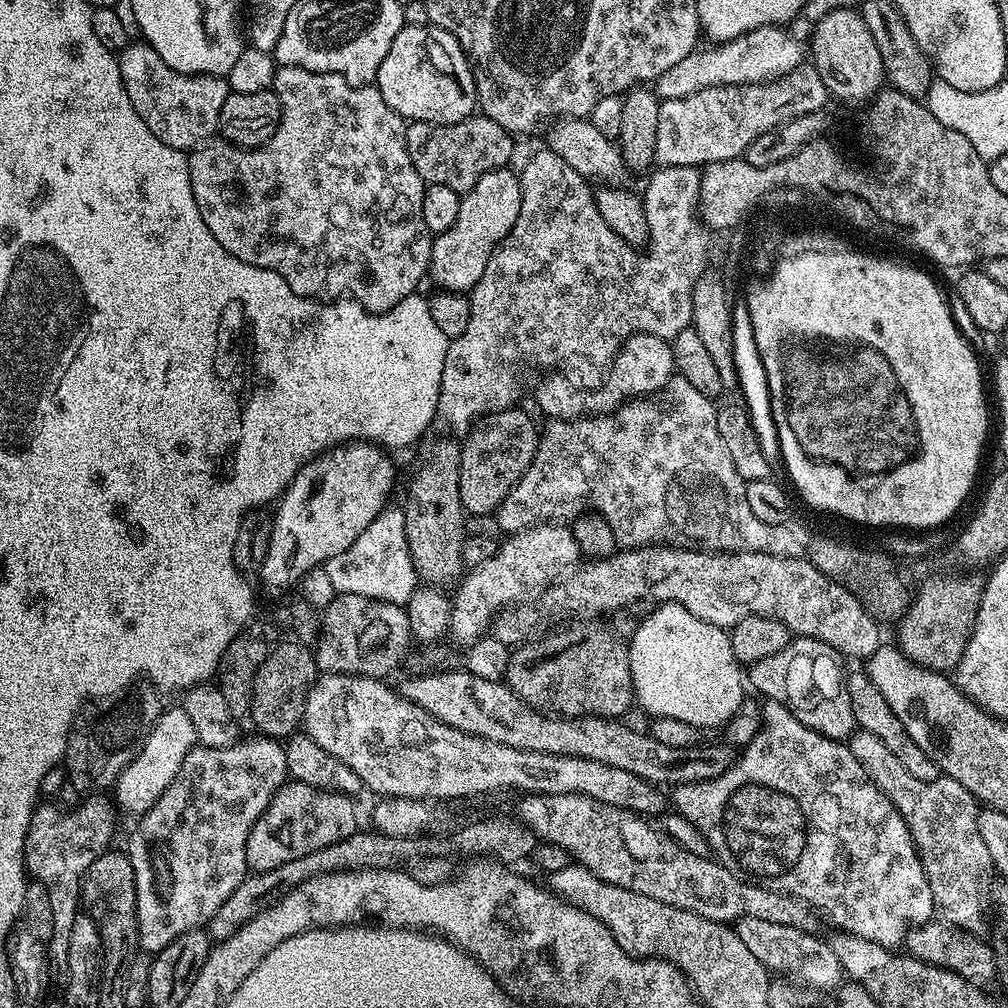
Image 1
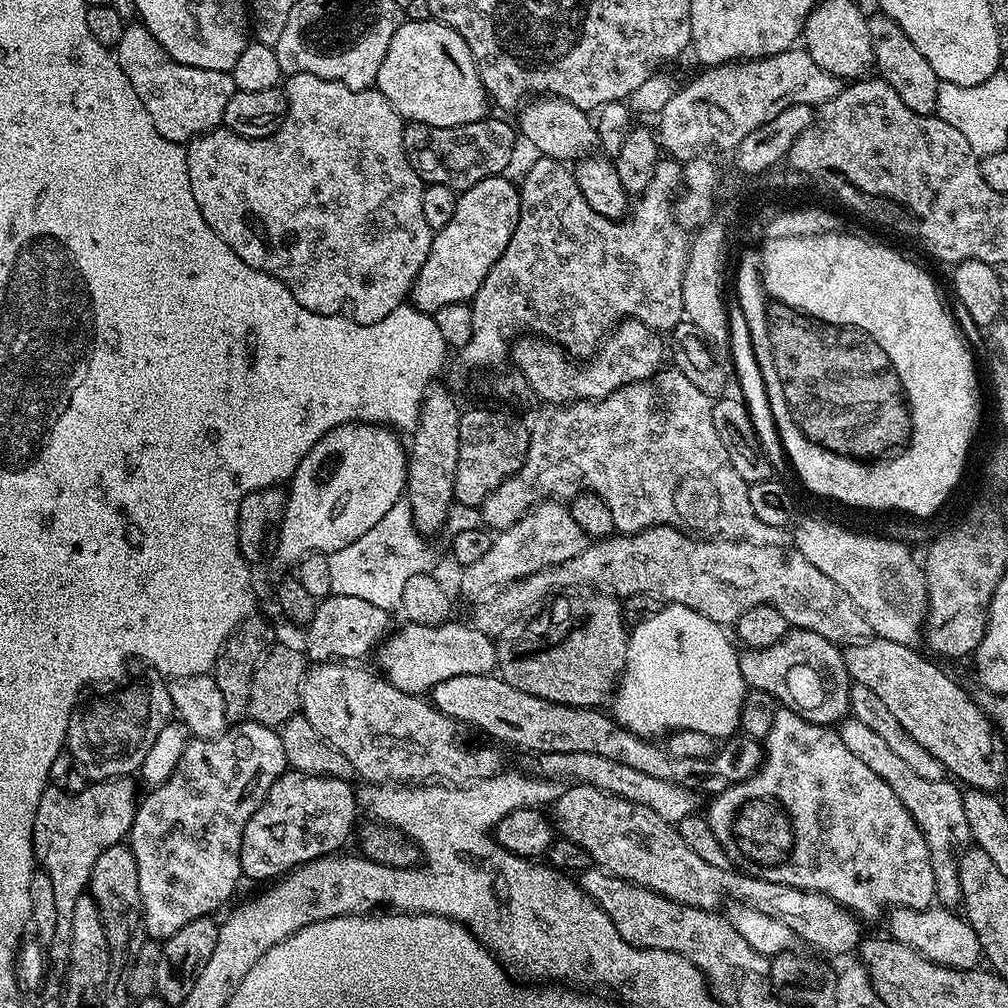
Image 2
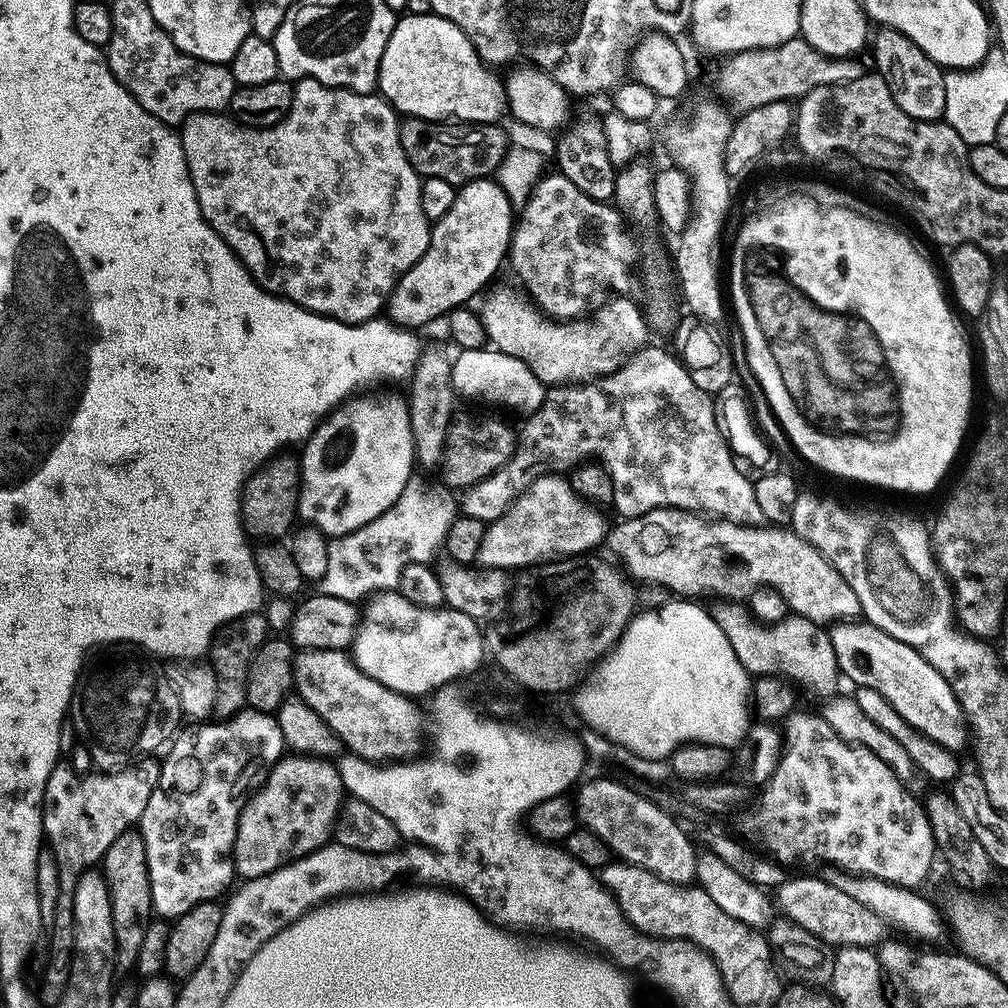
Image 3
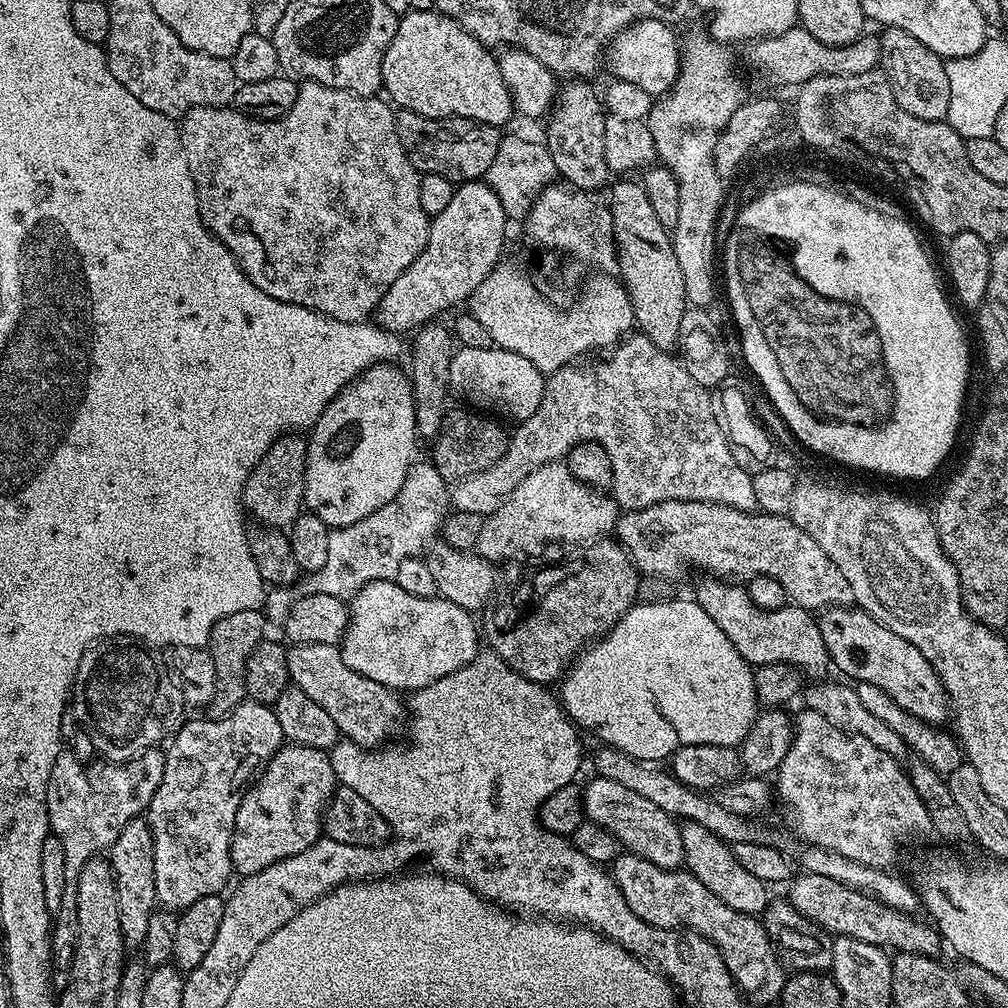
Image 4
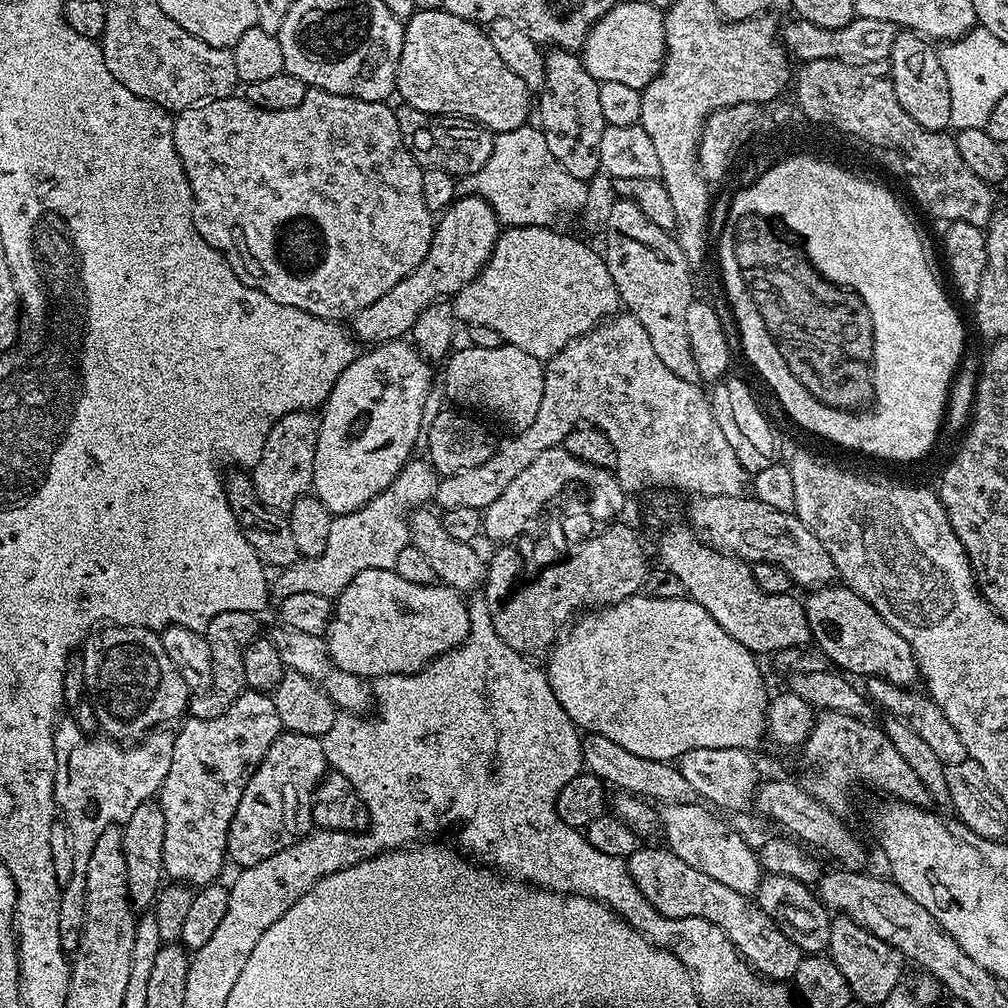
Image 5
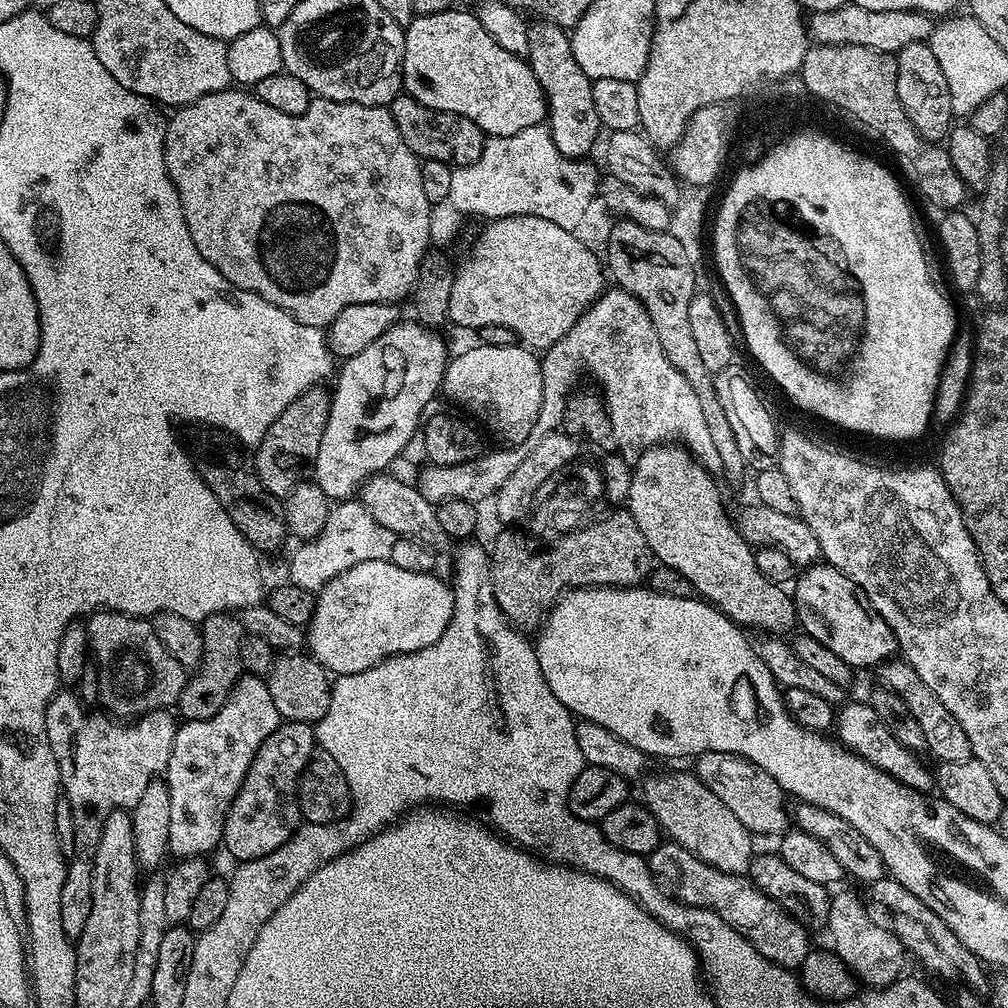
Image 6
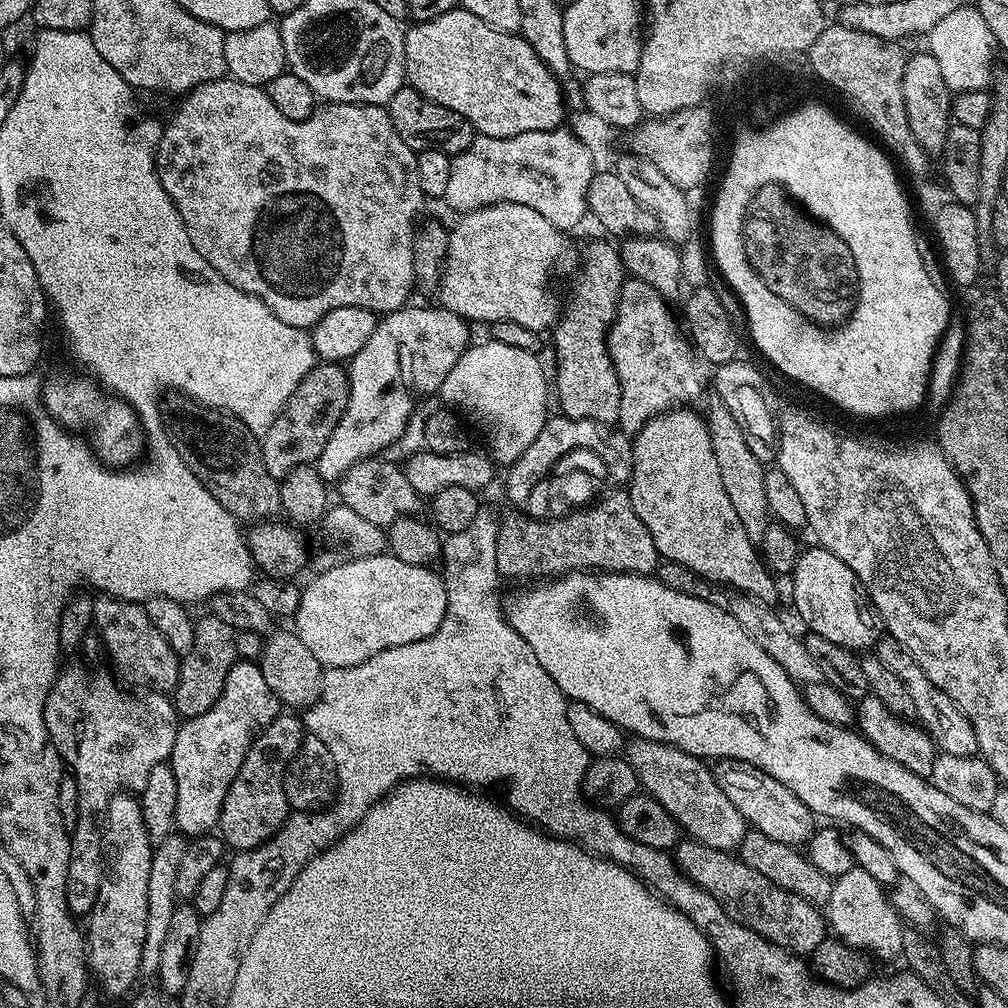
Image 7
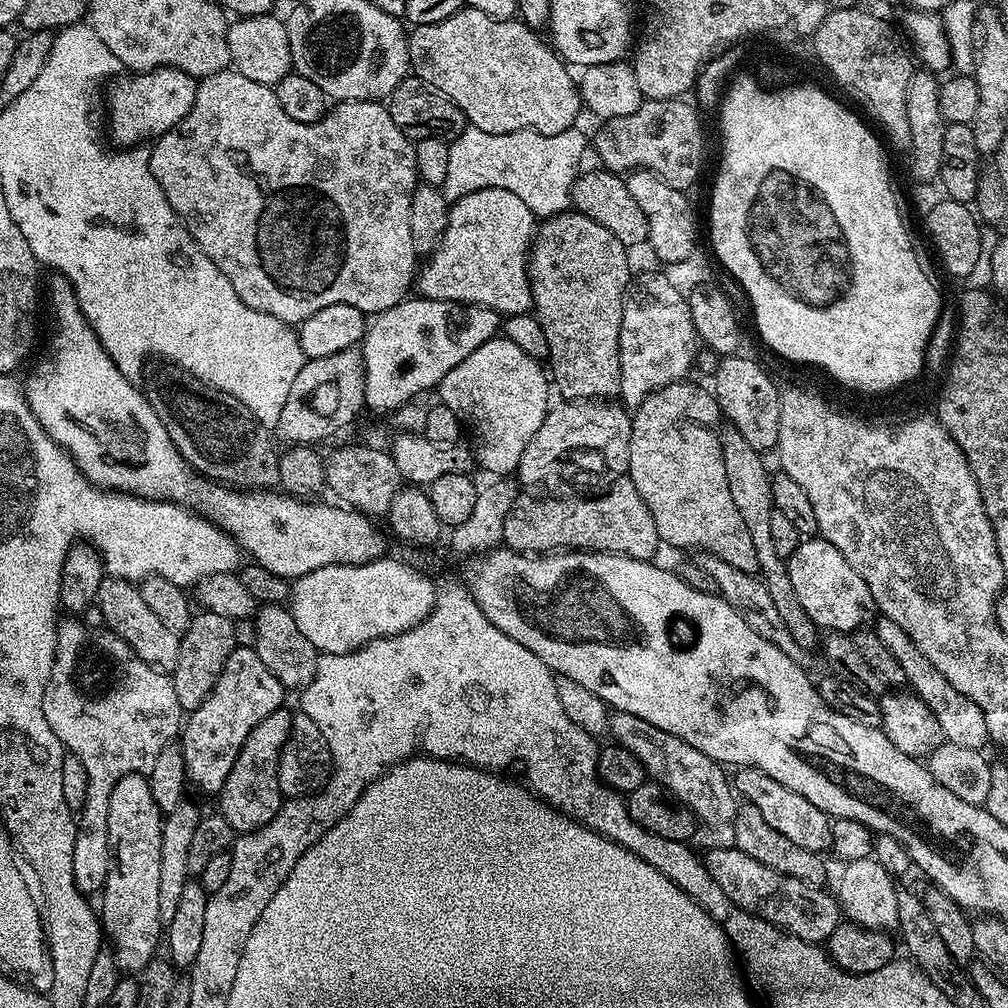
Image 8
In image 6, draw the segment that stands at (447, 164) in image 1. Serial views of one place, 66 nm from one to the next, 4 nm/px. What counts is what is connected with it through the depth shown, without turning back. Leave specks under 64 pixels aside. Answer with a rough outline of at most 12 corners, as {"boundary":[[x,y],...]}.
{"boundary":[[401,94],[390,111],[421,161],[478,162],[486,134],[470,118]]}

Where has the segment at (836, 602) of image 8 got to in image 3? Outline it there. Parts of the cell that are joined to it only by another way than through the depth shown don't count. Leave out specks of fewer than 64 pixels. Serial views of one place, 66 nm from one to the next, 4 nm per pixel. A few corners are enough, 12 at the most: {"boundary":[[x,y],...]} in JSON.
{"boundary":[[867,622],[831,625],[841,677],[878,690],[953,754],[970,744],[954,690]]}

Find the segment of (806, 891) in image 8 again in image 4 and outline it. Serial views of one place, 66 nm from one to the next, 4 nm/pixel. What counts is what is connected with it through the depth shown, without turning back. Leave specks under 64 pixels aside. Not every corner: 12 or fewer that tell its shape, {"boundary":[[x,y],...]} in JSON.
{"boundary":[[629,851],[612,861],[628,905],[659,928],[708,937],[753,1005],[786,971],[756,916],[691,872]]}

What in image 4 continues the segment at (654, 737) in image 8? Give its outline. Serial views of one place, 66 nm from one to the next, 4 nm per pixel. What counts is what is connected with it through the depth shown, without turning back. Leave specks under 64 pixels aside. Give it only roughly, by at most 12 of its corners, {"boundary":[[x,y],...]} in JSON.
{"boundary":[[703,822],[681,827],[687,871],[734,910],[763,913],[769,885]]}

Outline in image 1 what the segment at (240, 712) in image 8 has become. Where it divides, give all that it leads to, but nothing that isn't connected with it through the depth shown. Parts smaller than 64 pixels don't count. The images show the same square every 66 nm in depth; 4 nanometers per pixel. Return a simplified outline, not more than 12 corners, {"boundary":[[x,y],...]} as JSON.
{"boundary":[[284,744],[192,748],[137,819],[138,944],[204,928],[249,875]]}

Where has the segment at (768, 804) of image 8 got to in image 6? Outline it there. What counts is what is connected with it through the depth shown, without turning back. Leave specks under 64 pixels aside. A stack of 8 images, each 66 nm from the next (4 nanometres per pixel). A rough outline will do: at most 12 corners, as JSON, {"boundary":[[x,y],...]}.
{"boundary":[[738,754],[695,757],[694,774],[760,836],[787,833],[786,794]]}

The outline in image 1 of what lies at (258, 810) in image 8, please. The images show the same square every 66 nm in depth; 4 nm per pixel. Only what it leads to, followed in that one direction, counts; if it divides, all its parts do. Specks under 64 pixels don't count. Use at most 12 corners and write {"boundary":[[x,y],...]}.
{"boundary":[[289,779],[246,840],[252,872],[358,831],[353,797]]}

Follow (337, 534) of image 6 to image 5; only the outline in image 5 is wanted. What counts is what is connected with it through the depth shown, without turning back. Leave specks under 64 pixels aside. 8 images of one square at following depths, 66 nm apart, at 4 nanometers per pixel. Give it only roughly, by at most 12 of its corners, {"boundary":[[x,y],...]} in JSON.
{"boundary":[[410,458],[391,486],[333,517],[322,554],[299,557],[271,599],[334,598],[364,569],[395,569],[409,514],[439,473]]}

